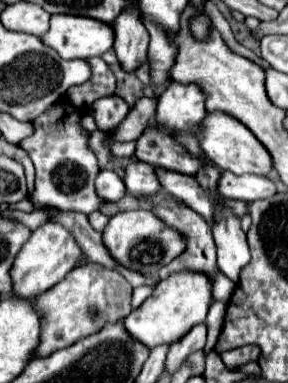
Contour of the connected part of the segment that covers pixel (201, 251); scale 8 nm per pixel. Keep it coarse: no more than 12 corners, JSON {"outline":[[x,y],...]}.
{"outline":[[159,191],[141,197],[187,237],[159,279],[191,269],[217,273],[215,241],[203,217]]}

